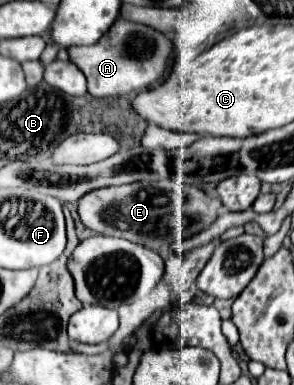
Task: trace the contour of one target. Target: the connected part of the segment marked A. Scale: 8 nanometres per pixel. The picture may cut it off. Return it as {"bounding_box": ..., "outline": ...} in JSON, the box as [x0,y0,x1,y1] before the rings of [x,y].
{"bounding_box":[67,18,173,98],"outline":[[[117,18],[97,44],[71,46],[67,52],[69,60],[83,70],[89,82],[89,94],[95,98],[105,98],[145,90],[159,82],[173,52],[173,42],[149,26]]]}

